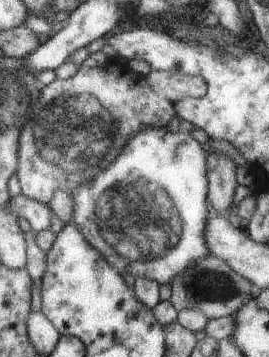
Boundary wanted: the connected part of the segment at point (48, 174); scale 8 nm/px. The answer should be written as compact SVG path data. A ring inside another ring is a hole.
M101 51L89 53L79 63L77 72L66 79L55 79L39 86L39 96L30 104L24 123L18 132L16 169L20 194L48 205L52 193L63 190L67 194L80 184L94 179L122 151L125 143L142 129L163 128L175 116L174 106L151 90L144 75L132 71L127 63L107 57Z

